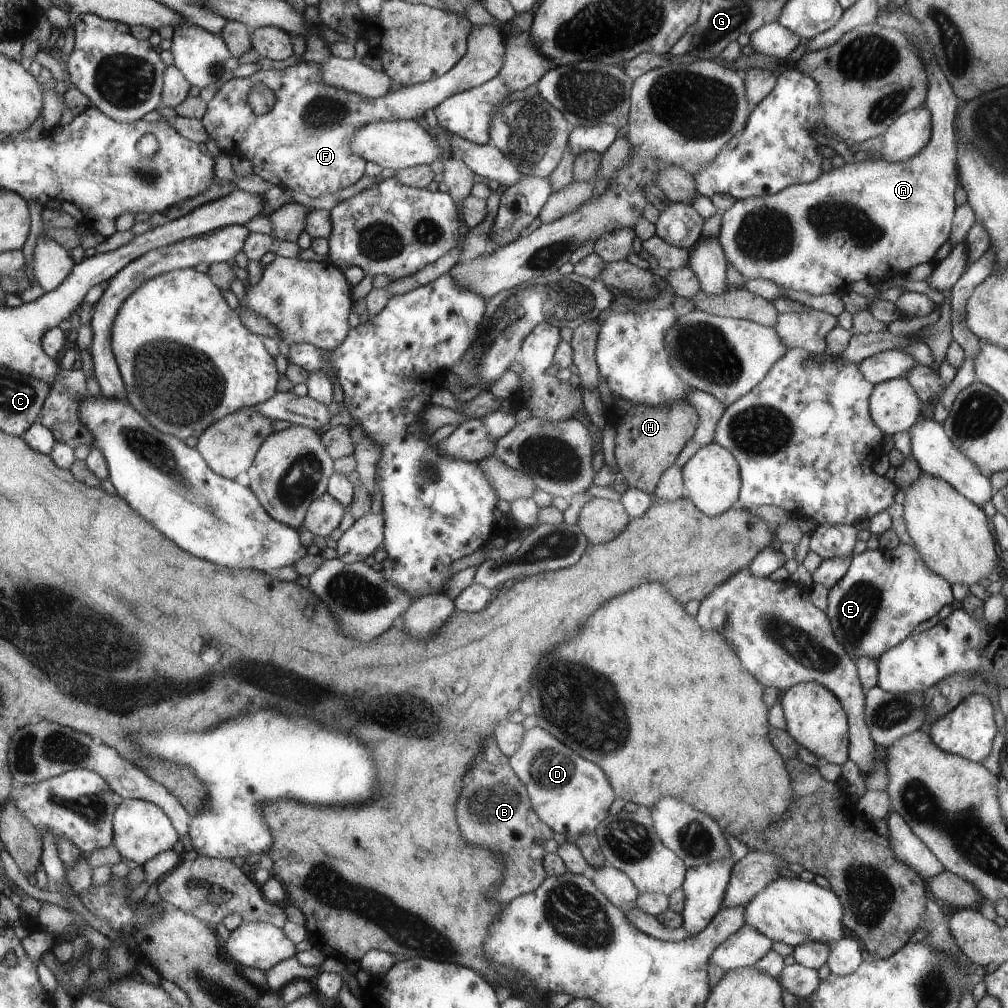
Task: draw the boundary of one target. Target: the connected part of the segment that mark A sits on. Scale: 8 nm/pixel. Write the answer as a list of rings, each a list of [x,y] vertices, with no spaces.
[[[887,6],[886,8],[881,8],[876,23],[884,27],[894,28],[895,30],[901,31],[906,38],[910,35],[917,44],[916,48],[920,50],[920,58],[924,58],[924,66],[927,66],[927,82],[930,85],[930,92],[927,94],[927,101],[924,105],[930,112],[931,117],[931,138],[928,145],[917,156],[900,163],[888,163],[880,158],[874,161],[854,162],[854,164],[845,164],[842,168],[833,168],[832,172],[822,172],[822,176],[812,183],[791,185],[788,186],[787,189],[780,190],[778,193],[767,194],[762,197],[738,199],[734,206],[721,214],[723,217],[722,229],[720,230],[718,240],[726,254],[727,263],[731,263],[746,279],[766,279],[773,283],[780,284],[780,286],[783,286],[784,288],[805,291],[815,296],[830,293],[839,293],[841,295],[844,291],[849,290],[849,284],[854,281],[866,279],[868,282],[880,282],[884,278],[903,277],[903,275],[913,266],[918,266],[923,263],[932,263],[939,248],[949,240],[955,211],[958,206],[958,202],[956,202],[955,199],[956,190],[959,188],[958,140],[955,138],[955,120],[959,110],[959,104],[962,100],[955,94],[951,84],[948,83],[942,68],[940,68],[938,64],[938,60],[936,60],[935,55],[932,53],[923,29],[910,15],[906,6],[898,7],[894,11],[888,11]]]

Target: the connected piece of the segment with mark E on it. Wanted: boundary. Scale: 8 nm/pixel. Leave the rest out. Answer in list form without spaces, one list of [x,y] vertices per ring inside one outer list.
[[[902,543],[893,550],[878,548],[853,555],[847,574],[829,591],[827,615],[831,620],[836,638],[846,648],[846,652],[854,662],[861,657],[877,661],[888,650],[911,637],[912,631],[918,624],[926,623],[926,620],[938,614],[944,606],[953,604],[952,590],[947,580],[936,575],[927,563],[924,563],[923,556],[914,547]]]

